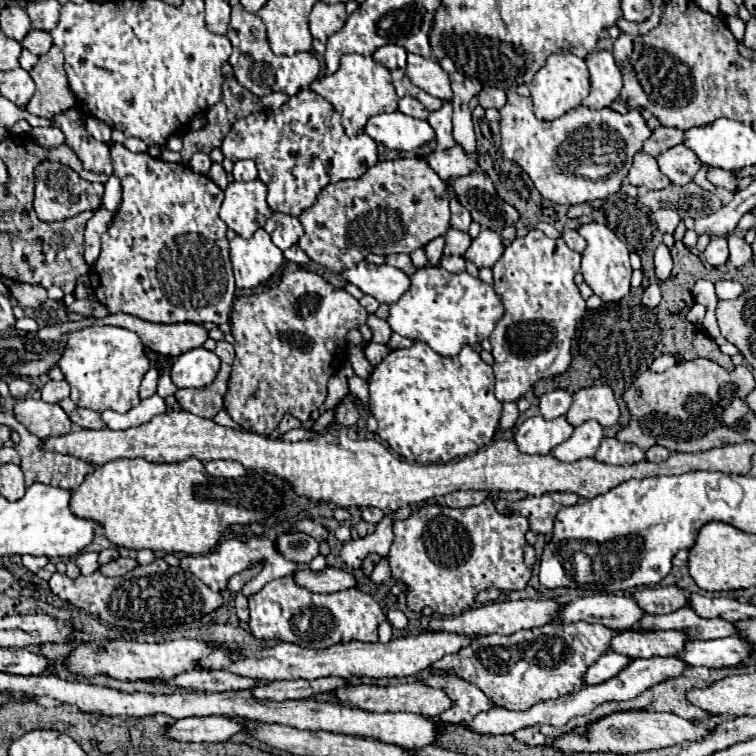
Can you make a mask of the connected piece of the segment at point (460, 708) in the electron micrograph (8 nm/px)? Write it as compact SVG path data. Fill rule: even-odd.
M441 671L435 675L427 675L421 679L421 683L427 687L441 689L453 701L453 705L441 715L441 721L445 723L467 725L477 713L489 711L493 707L491 699L479 687L467 683L465 679L459 679L455 671L447 671L447 673Z

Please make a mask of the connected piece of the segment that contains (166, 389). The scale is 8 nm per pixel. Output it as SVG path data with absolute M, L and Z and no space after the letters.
M161 373L161 377L159 377L159 383L157 383L157 395L161 395L161 397L167 397L167 395L173 395L175 391L177 391L177 387L175 387L175 383L171 381L169 373Z

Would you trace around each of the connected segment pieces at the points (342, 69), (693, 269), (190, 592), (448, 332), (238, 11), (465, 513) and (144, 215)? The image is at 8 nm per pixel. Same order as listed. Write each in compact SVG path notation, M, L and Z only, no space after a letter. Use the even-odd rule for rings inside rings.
M357 53L345 55L341 59L339 69L333 75L325 75L323 79L315 81L311 85L311 89L315 93L319 93L321 97L325 97L341 113L341 123L343 123L345 133L349 137L363 133L367 121L373 115L393 113L397 109L397 103L399 103L399 97L397 97L393 83L391 83L389 69L375 63L373 57L363 57L363 55L357 55Z
M681 241L675 243L675 247L671 249L671 255L673 255L675 279L667 279L663 283L657 281L655 271L653 271L653 257L643 253L641 255L641 261L643 261L641 289L633 289L633 293L627 295L619 303L605 303L599 309L585 311L579 323L579 329L577 329L577 337L573 339L573 349L571 349L573 363L569 367L569 379L567 379L567 373L555 375L549 379L541 379L539 383L533 385L533 391L537 397L549 391L555 391L555 389L565 389L573 395L581 387L609 385L615 391L615 397L621 401L621 395L627 389L627 385L631 385L633 379L641 373L641 369L645 369L643 363L647 361L651 365L653 359L659 355L659 351L661 355L665 353L681 355L681 361L705 357L705 359L719 363L727 371L735 369L735 365L731 363L731 357L723 355L713 339L709 339L699 327L695 327L683 317L693 305L691 287L695 285L695 281L703 277L715 283L719 279L725 279L725 273L721 273L719 269L713 269L707 273L703 261L691 249L687 249ZM651 283L661 283L663 287L663 301L655 309L649 309L641 303L641 293Z
M161 557L149 565L135 567L123 577L105 577L95 571L87 577L79 575L77 579L69 579L67 575L55 573L49 579L49 587L63 601L91 615L97 615L101 621L129 633L193 623L223 605L223 597L219 593L213 593L201 579L179 567L169 567Z
M421 267L411 275L409 291L391 305L389 327L413 341L423 341L437 353L451 357L463 345L481 343L495 329L495 321L503 315L503 303L493 291L493 285L471 277L467 271L453 275L443 267Z
M241 3L231 7L231 21L229 21L227 37L233 45L229 63L233 65L235 79L239 81L239 85L249 89L257 97L265 97L275 91L285 93L285 95L295 95L297 91L309 87L319 75L319 61L311 53L295 53L291 57L275 55L269 47L263 21L257 15L245 11Z
M491 499L465 509L451 509L447 505L425 505L413 511L403 521L393 523L393 545L389 551L391 577L405 585L407 609L419 613L423 607L431 607L437 615L451 617L475 605L475 595L489 587L497 587L503 593L525 589L531 579L531 571L523 561L525 533L529 531L529 521L521 515L505 517L501 515Z
M121 143L111 145L111 159L113 159L115 175L119 177L121 187L123 187L123 201L121 201L121 207L111 221L111 227L103 233L99 265L95 261L91 271L89 271L89 285L91 285L97 301L103 303L109 313L129 313L129 315L135 315L143 321L151 321L151 323L187 323L187 321L189 323L215 323L215 325L227 323L231 307L233 307L233 299L235 299L235 279L233 279L231 261L229 261L229 241L225 237L227 225L219 219L219 207L223 203L223 191L207 175L195 173L185 163L167 163L163 159L151 157L149 153L131 153Z

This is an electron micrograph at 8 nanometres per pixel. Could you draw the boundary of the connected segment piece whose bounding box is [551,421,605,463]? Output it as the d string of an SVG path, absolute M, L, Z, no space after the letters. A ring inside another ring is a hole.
M587 421L579 427L575 427L575 431L571 433L571 437L563 443L559 443L559 447L555 447L555 451L551 451L551 455L559 461L579 461L585 457L593 457L595 451L599 449L601 439L605 437L605 431L599 423L595 421Z

